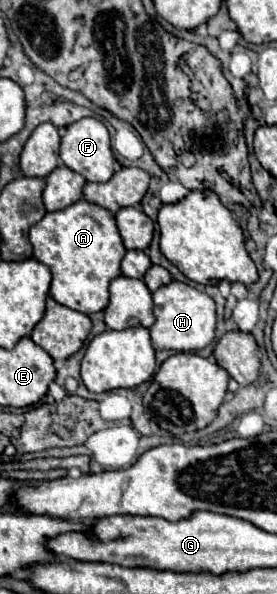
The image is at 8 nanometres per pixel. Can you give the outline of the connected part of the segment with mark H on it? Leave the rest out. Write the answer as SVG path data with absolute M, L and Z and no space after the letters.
M170 281L168 285L152 293L152 297L154 297L156 323L150 327L150 337L152 337L152 347L156 351L160 349L198 351L214 341L216 307L214 307L214 301L206 293L194 289L188 283Z

